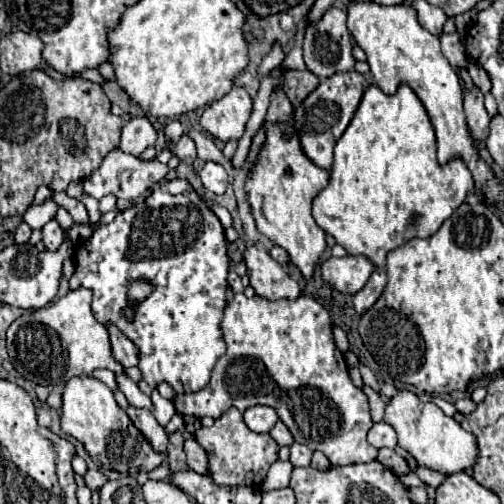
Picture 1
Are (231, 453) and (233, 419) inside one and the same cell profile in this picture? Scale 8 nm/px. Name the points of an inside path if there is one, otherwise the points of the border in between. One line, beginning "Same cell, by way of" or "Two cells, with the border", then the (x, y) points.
Same cell, by way of (227, 440)

